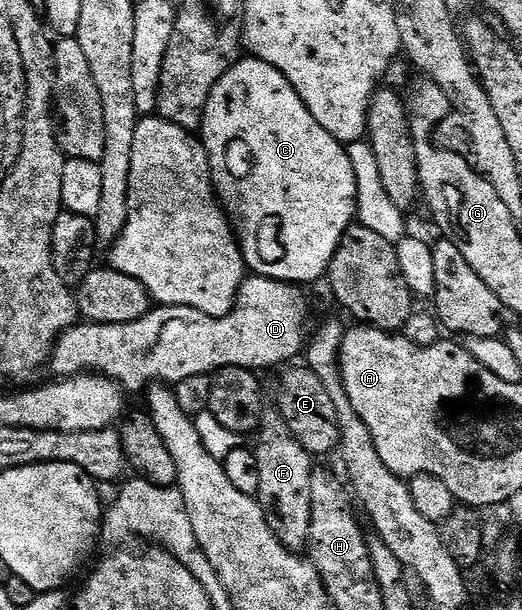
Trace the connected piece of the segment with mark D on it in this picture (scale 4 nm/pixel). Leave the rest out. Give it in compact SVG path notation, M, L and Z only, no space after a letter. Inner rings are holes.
M249 276L239 288L233 310L227 316L212 318L195 308L158 305L139 320L130 323L78 324L70 330L64 330L53 345L51 367L53 366L57 373L54 375L58 379L71 378L74 374L86 372L104 374L125 392L141 389L144 391L154 384L174 384L189 376L209 376L228 366L238 366L254 372L269 370L272 366L284 367L292 363L292 358L296 354L298 357L307 345L305 317L309 314L309 302L301 290L304 289L292 282L276 282L274 278Z

